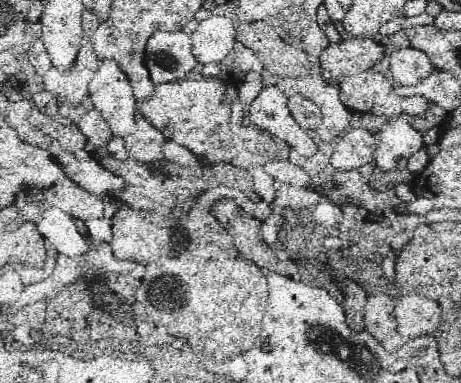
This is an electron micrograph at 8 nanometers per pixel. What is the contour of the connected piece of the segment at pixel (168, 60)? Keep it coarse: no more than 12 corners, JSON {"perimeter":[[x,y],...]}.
{"perimeter":[[154,31],[144,65],[156,85],[196,67],[190,33]]}

